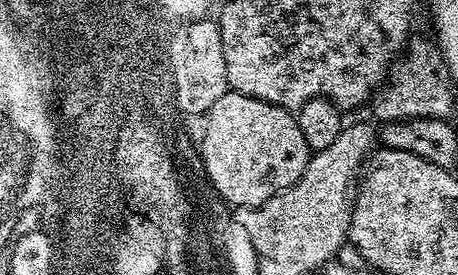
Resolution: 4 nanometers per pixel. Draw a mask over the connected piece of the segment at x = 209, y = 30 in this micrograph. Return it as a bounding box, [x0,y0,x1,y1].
[173,23,229,117]

